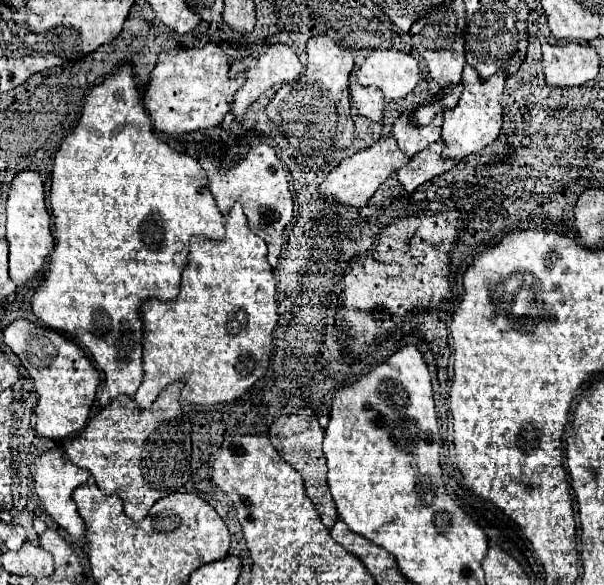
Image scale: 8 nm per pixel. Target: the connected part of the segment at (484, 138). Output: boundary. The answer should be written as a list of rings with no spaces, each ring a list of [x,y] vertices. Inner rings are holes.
[[[466,65],[462,73],[462,85],[464,85],[464,91],[460,95],[460,101],[454,109],[446,113],[444,125],[442,125],[442,141],[446,145],[446,149],[442,151],[442,157],[446,159],[464,159],[470,153],[482,151],[484,147],[496,141],[502,127],[504,73],[494,73],[490,79],[482,81],[478,73]]]

